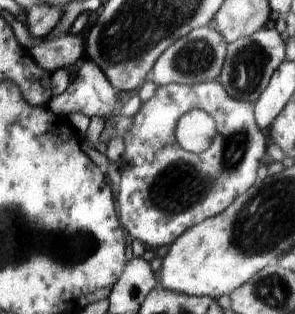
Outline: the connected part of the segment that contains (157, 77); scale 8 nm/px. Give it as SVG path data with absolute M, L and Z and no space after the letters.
M207 25L192 29L186 37L179 38L158 58L148 80L152 80L159 87L170 83L196 85L214 81L222 73L223 64L227 58L227 43L227 39L220 34L220 31L210 29Z

